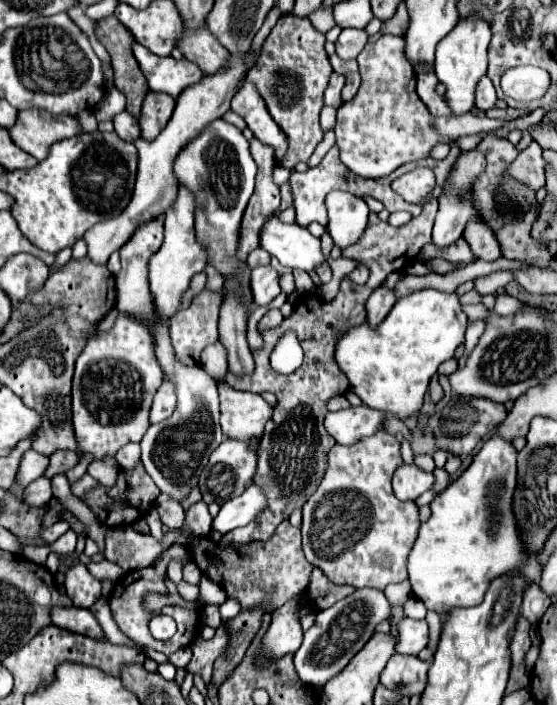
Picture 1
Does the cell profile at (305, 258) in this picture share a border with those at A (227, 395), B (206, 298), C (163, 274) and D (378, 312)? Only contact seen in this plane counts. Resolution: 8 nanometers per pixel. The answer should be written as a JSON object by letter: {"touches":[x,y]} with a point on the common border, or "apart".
{"A":"apart","B":"apart","C":"apart","D":"apart"}

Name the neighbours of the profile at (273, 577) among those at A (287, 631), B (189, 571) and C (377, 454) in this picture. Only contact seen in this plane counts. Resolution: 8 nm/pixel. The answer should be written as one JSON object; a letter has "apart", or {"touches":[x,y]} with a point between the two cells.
{"A":{"touches":[286,602]},"B":{"touches":[197,566]},"C":{"touches":[303,550]}}

